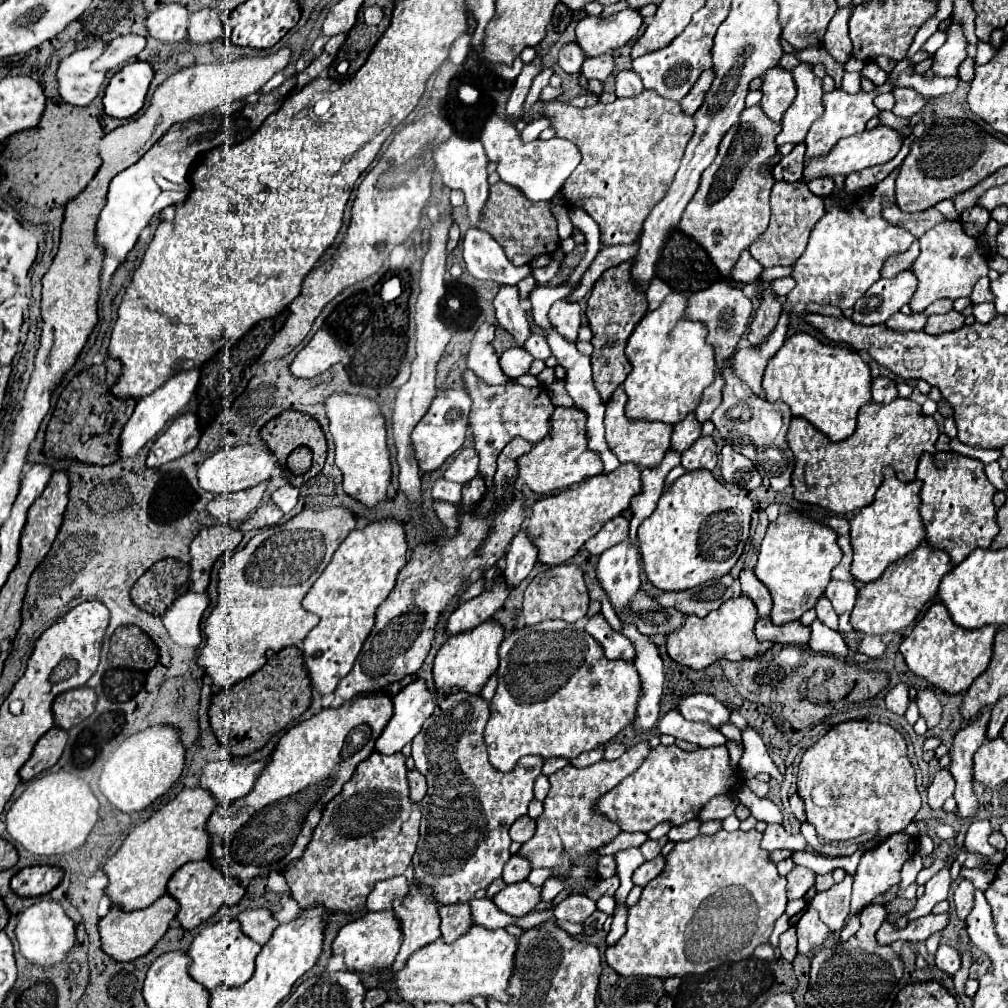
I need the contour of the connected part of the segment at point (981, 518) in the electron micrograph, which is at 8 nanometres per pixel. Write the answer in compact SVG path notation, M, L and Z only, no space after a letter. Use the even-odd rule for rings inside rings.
M924 452L918 462L918 478L924 482L920 498L920 514L926 528L926 538L932 548L946 550L952 564L960 564L976 548L988 548L998 534L996 508L992 496L996 488L988 482L984 464L956 452Z

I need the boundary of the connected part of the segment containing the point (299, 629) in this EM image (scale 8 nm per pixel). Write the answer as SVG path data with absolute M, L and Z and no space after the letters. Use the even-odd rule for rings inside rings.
M348 508L322 512L304 510L286 524L264 528L220 572L220 598L206 618L206 646L198 664L212 676L214 686L230 688L266 664L266 652L298 646L318 624L318 616L302 608L302 598L328 566L340 542L356 528L358 516Z

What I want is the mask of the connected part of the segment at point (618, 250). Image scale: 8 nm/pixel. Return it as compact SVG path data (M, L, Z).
M632 242L628 246L606 246L604 250L598 252L598 256L594 258L594 262L590 264L590 268L584 272L584 278L580 282L580 286L568 296L568 300L572 302L578 302L580 298L584 298L584 294L592 288L592 284L600 278L600 274L608 268L614 268L626 260L632 260L636 256L636 250L638 250L640 242Z

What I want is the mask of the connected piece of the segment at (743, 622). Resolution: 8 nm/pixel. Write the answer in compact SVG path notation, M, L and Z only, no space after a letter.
M740 596L740 598L730 598L720 606L716 612L710 612L706 618L698 616L686 616L684 626L678 632L668 634L668 654L672 660L690 666L692 670L702 670L710 666L716 660L744 660L744 658L754 658L762 656L772 644L770 642L758 642L754 636L754 624L758 620L756 606L752 600Z

